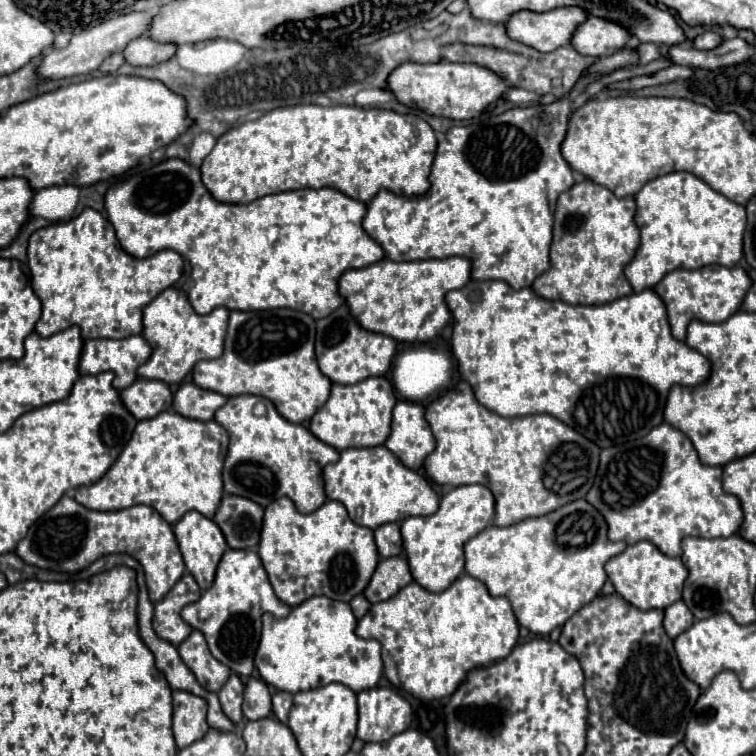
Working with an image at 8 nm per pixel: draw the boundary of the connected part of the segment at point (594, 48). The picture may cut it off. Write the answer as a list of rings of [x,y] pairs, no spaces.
[[[590,16],[584,24],[578,26],[572,38],[572,46],[586,56],[600,58],[600,56],[610,56],[618,52],[630,40],[632,40],[632,34],[622,24]]]

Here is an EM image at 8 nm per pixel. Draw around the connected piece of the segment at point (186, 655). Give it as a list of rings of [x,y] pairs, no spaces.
[[[194,630],[178,646],[178,654],[182,656],[184,664],[194,672],[194,676],[202,684],[202,688],[206,688],[210,692],[218,692],[226,684],[230,670],[222,662],[214,660],[214,656],[210,656],[210,650],[206,648],[206,640],[204,640],[202,632]]]

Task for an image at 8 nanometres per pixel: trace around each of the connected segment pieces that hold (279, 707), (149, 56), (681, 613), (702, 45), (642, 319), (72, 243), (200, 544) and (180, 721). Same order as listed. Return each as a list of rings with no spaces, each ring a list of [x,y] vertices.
[[[278,692],[278,694],[272,696],[272,712],[274,712],[274,716],[276,716],[282,724],[288,722],[288,712],[290,712],[290,708],[292,708],[292,694],[288,694],[288,692]]]
[[[140,36],[126,46],[124,58],[132,66],[154,66],[170,60],[176,50],[178,46],[172,42],[156,42],[150,36]]]
[[[682,600],[674,602],[664,610],[664,630],[670,638],[676,638],[680,632],[690,628],[690,624],[694,624],[694,616]]]
[[[704,32],[704,34],[700,34],[694,42],[692,42],[692,46],[694,48],[698,48],[698,50],[714,50],[716,46],[720,46],[722,44],[722,36],[718,34],[718,32]]]
[[[470,280],[464,288],[448,292],[446,304],[452,314],[452,354],[458,364],[458,374],[472,386],[474,396],[482,406],[486,406],[492,412],[498,412],[500,416],[524,416],[524,414],[542,414],[542,412],[550,414],[550,416],[562,420],[566,426],[574,428],[578,434],[586,436],[590,442],[598,444],[598,448],[608,448],[614,444],[624,444],[624,442],[646,436],[646,432],[650,432],[650,428],[656,428],[658,424],[664,422],[662,410],[666,406],[668,390],[674,384],[696,386],[696,384],[702,384],[710,374],[710,362],[706,356],[688,348],[684,342],[672,338],[670,326],[668,326],[668,316],[666,316],[666,306],[654,290],[630,294],[626,298],[620,298],[620,300],[614,300],[608,304],[600,304],[600,306],[574,306],[574,304],[566,304],[562,300],[552,302],[552,300],[540,298],[530,288],[512,290],[506,282],[500,282],[500,280],[484,280],[484,282]]]
[[[84,208],[82,214],[66,222],[56,222],[36,230],[28,240],[28,268],[32,272],[32,290],[42,300],[42,316],[36,322],[36,332],[48,338],[70,326],[78,326],[84,340],[90,338],[128,338],[142,332],[142,310],[162,290],[178,282],[184,260],[174,250],[162,250],[150,258],[132,258],[116,240],[112,224],[100,212]]]
[[[186,512],[174,526],[174,536],[178,540],[186,570],[192,574],[192,578],[198,582],[200,590],[210,588],[210,584],[214,582],[214,574],[216,574],[216,566],[224,554],[224,550],[228,548],[220,528],[206,516],[202,516],[200,512]]]
[[[172,692],[172,704],[174,704],[172,730],[176,746],[178,748],[190,746],[208,732],[206,702],[190,692]]]

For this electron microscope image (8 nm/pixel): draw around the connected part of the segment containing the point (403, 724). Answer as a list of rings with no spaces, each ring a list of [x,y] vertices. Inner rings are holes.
[[[372,688],[358,694],[356,736],[364,742],[384,742],[408,730],[412,708],[394,688]]]

